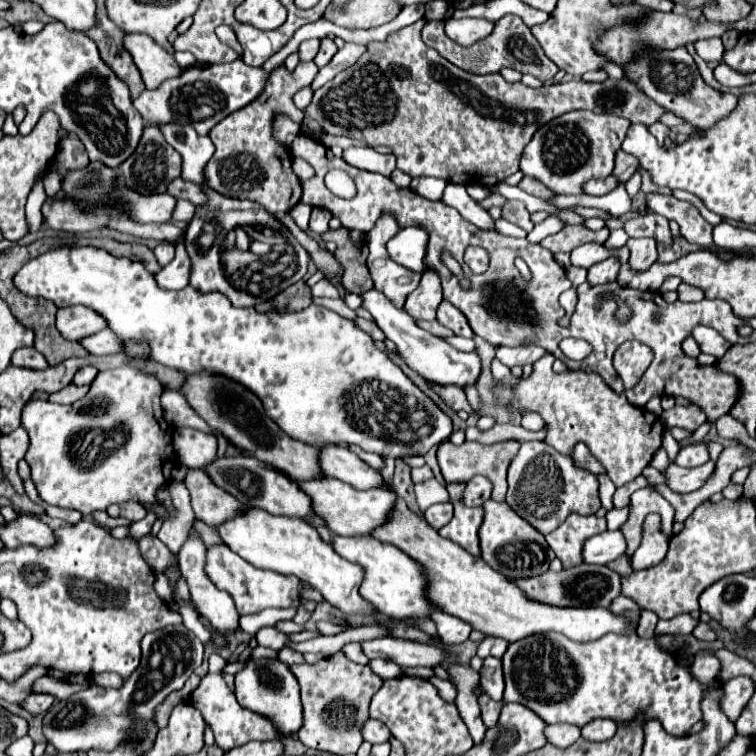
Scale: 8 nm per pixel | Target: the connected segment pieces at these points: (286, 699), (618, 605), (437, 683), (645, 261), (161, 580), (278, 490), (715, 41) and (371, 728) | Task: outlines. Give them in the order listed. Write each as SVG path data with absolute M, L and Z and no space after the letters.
M250 659L248 667L236 675L236 699L242 707L266 717L282 735L296 735L302 727L302 705L298 681L282 661Z
M620 595L620 597L616 597L614 601L612 601L612 605L610 605L610 609L612 611L616 611L616 613L626 613L626 611L642 611L636 603L632 603L628 597L624 597L624 595Z
M432 677L430 679L434 683L434 687L438 689L440 697L448 703L456 703L456 687L450 683L450 681L444 681L444 679L438 679L438 677Z
M628 239L626 245L630 247L632 269L644 271L658 261L658 251L656 251L654 239Z
M160 573L160 575L156 575L156 593L166 601L166 603L172 603L172 583L170 583L170 579L164 575L164 573Z
M238 455L238 457L216 459L214 463L210 463L206 473L212 477L214 483L218 483L218 487L222 487L230 495L234 495L244 505L264 509L264 511L268 511L272 515L300 517L300 519L314 513L312 511L312 499L298 487L296 481L288 479L284 473L274 471L272 467L268 467L266 463L262 463L262 461L254 459L254 457Z
M712 37L712 39L700 39L694 43L696 53L704 59L704 61L716 61L718 65L722 63L722 55L724 55L724 47L722 47L722 40L719 37Z
M370 719L366 725L364 725L364 739L372 745L378 745L378 743L388 743L390 741L390 731L388 727L384 727L384 723L376 721L376 719Z

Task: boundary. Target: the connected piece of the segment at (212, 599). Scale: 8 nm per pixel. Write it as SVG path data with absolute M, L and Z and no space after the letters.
M190 527L190 531L188 531L188 537L186 537L186 541L184 541L184 545L182 545L180 553L178 553L178 561L180 561L180 571L182 571L182 575L184 575L184 579L186 579L188 587L190 587L190 595L192 595L192 601L194 601L198 613L204 615L218 631L234 633L238 629L238 617L240 615L236 613L232 597L226 591L216 589L216 585L206 575L206 571L204 571L206 545L202 543L202 539L200 539L200 535L198 535L198 531L194 527Z

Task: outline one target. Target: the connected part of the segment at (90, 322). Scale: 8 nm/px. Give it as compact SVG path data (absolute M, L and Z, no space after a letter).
M84 305L64 307L64 309L58 309L56 313L56 329L68 341L82 341L102 331L104 327L108 327L106 319Z

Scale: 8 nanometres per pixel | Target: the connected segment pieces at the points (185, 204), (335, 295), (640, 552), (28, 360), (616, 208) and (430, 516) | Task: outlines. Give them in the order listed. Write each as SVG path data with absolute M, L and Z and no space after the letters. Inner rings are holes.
M176 199L176 207L174 207L174 213L172 213L172 219L174 221L184 221L184 223L188 223L190 219L192 219L192 215L194 215L194 205L190 203L190 201L186 201L186 199Z
M320 279L314 287L312 287L312 295L318 295L318 297L330 297L330 299L340 299L340 291L326 279Z
M648 515L644 521L644 537L640 547L634 551L634 555L630 557L630 565L632 569L640 571L640 569L648 569L656 563L660 563L666 555L668 549L668 537L664 537L660 533L660 517L658 515Z
M24 347L16 351L16 355L12 355L12 365L26 367L26 369L46 369L48 367L44 355L34 351L34 347Z
M625 183L619 184L616 189L603 196L590 196L587 194L578 196L556 195L550 198L549 201L559 208L578 205L601 209L614 216L621 216L633 211L631 199L625 189Z
M438 503L438 505L432 505L424 511L424 519L434 527L434 529L440 529L444 527L450 519L452 519L452 503Z

